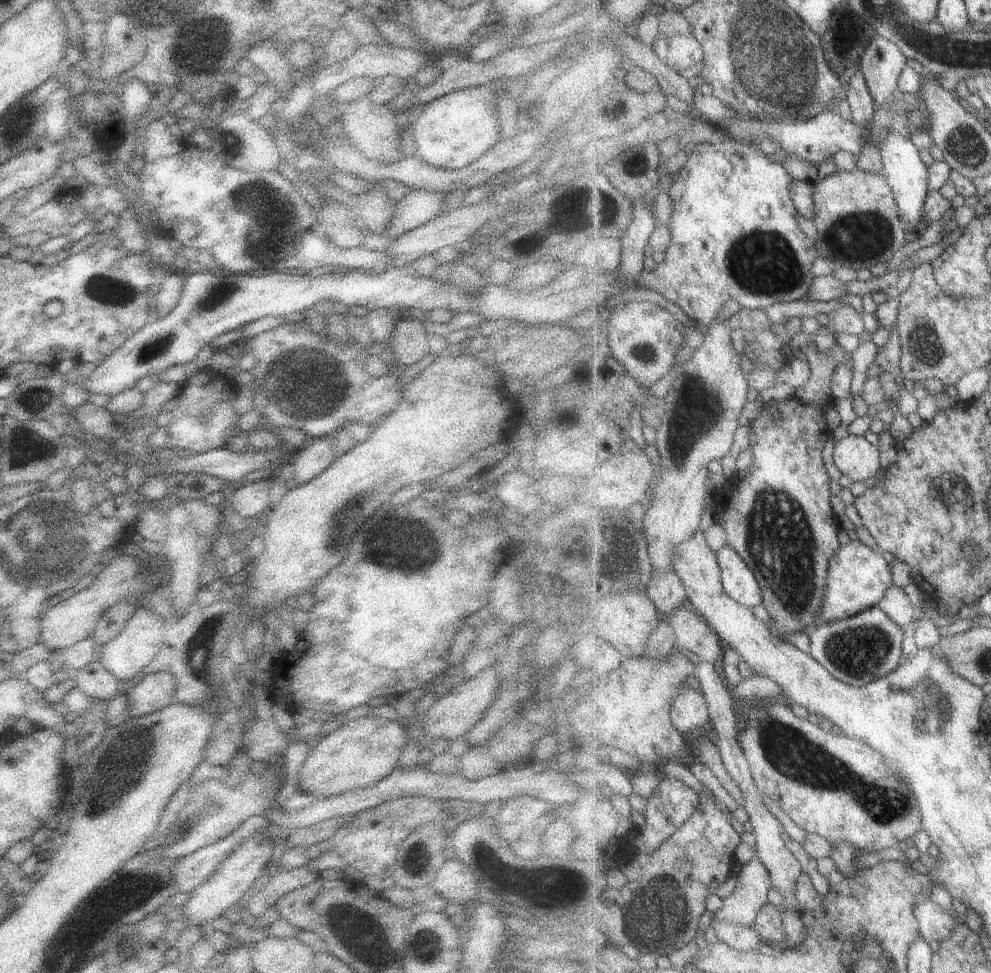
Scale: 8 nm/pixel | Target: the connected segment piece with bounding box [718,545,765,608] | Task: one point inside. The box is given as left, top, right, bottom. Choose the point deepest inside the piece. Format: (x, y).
(740, 581)

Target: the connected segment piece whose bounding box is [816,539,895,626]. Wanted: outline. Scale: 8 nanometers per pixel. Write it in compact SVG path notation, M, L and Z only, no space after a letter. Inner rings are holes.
M845 539L840 552L832 558L827 604L824 605L824 612L820 614L820 622L816 624L822 626L828 622L855 617L856 614L879 605L894 585L892 566L884 558L884 552L870 548L860 540Z

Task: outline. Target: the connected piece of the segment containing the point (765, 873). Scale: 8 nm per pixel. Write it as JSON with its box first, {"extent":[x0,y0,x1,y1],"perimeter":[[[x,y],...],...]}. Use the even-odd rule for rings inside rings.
{"extent":[716,855,773,926],"perimeter":[[[755,855],[750,862],[743,865],[733,893],[724,901],[720,910],[716,913],[718,920],[742,924],[742,926],[755,926],[762,908],[769,902],[768,892],[773,887],[772,874],[770,874],[764,862],[760,860],[760,857]]]}

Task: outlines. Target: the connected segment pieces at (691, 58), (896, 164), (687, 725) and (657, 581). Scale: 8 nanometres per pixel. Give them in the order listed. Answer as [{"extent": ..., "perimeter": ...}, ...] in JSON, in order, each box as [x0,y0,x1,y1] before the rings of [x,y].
[{"extent":[653,35,705,72],"perimeter":[[[694,35],[660,36],[653,48],[668,66],[678,72],[705,60],[703,44]]]},{"extent":[880,130,931,232],"perimeter":[[[886,130],[880,140],[880,150],[884,160],[884,172],[895,191],[899,211],[911,232],[927,218],[927,202],[931,196],[931,168],[922,160],[921,148],[911,138],[900,136],[898,132]]]},{"extent":[672,689,711,734],"perimeter":[[[687,689],[675,700],[672,718],[682,734],[694,733],[711,720],[706,695],[700,690]]]},{"extent":[648,570,689,618],"perimeter":[[[674,570],[654,571],[648,593],[656,606],[659,607],[662,618],[670,616],[672,612],[689,604],[686,585],[679,573]]]}]

